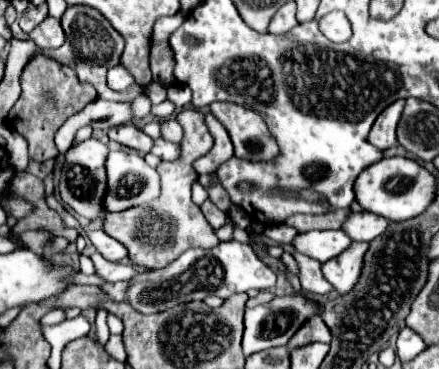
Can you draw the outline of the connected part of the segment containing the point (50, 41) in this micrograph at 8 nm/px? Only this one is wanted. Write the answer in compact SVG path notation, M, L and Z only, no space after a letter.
M48 16L38 28L34 28L34 32L30 32L30 40L34 40L40 48L60 48L64 44L64 30L60 20Z

